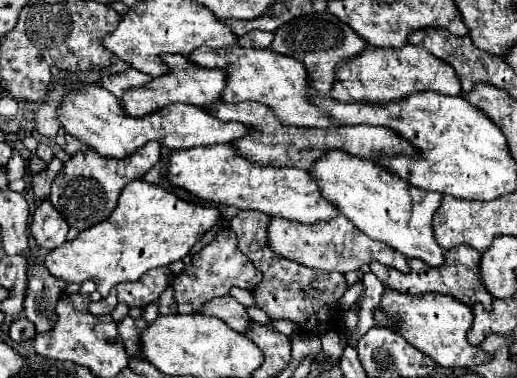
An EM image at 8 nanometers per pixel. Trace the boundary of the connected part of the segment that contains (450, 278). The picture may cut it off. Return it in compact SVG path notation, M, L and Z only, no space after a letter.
M462 244L458 248L446 250L444 252L446 260L442 266L432 268L420 260L408 260L410 262L410 272L408 274L398 274L394 268L382 266L380 262L372 262L370 270L382 280L384 286L388 288L396 288L398 292L404 294L426 294L426 292L440 292L440 294L448 294L454 296L456 300L460 300L462 304L472 306L474 304L474 296L482 296L482 282L478 276L478 262L480 262L480 252L474 252L474 248L470 248L468 244Z

